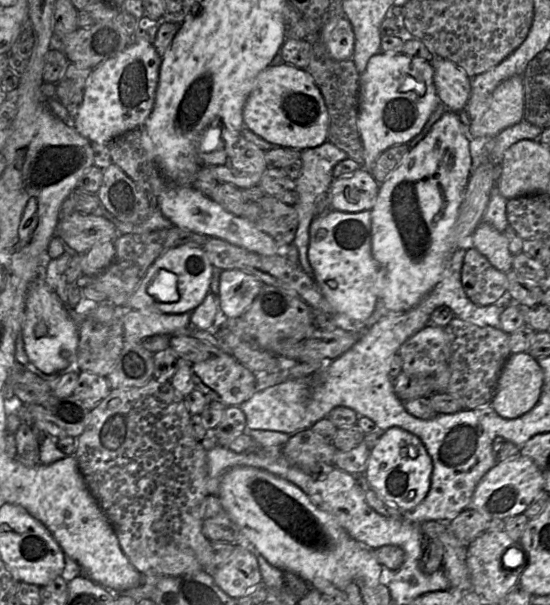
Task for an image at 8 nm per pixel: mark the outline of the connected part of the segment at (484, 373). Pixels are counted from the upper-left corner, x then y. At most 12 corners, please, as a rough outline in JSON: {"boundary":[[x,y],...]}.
{"boundary":[[458,317],[448,367],[401,372],[402,401],[448,393],[463,410],[491,403],[510,335]]}

